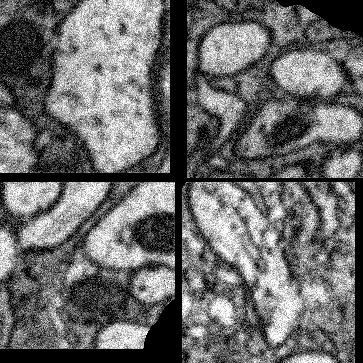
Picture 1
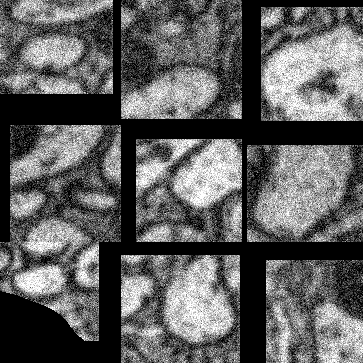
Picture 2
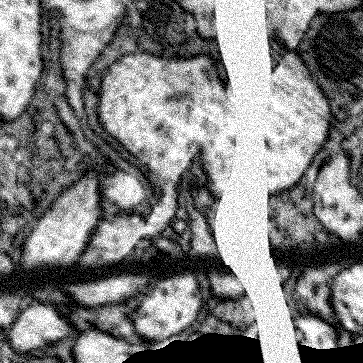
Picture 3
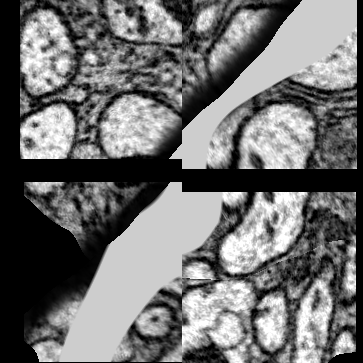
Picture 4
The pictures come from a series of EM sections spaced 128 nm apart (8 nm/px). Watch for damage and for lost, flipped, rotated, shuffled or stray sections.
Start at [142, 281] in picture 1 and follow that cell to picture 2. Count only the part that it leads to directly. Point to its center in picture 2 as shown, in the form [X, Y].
[49, 53]

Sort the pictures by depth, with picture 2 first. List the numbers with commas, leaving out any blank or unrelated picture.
2, 4, 3, 1

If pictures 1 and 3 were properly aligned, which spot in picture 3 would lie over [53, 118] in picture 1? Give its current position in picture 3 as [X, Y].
[191, 67]

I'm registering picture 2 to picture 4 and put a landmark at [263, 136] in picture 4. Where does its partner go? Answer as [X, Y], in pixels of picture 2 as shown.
[172, 110]

